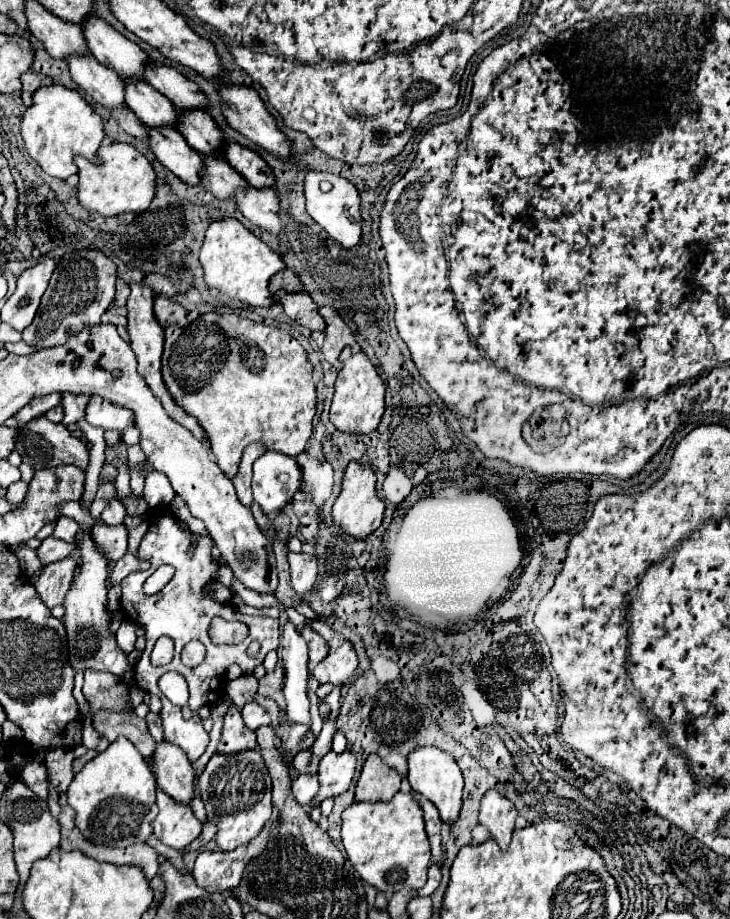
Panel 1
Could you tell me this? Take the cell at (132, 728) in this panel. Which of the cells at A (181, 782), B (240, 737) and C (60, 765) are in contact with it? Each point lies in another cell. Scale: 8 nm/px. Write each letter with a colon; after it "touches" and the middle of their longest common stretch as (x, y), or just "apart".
A: touches (153, 753)
B: apart
C: apart

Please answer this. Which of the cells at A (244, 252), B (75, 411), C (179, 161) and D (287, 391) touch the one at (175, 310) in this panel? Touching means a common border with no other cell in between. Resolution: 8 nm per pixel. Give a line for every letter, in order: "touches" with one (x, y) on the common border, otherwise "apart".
A: apart
B: apart
C: apart
D: touches (177, 325)

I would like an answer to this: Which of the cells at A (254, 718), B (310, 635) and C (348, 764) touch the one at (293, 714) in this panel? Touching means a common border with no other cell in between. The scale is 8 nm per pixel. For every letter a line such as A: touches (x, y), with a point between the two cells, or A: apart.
A: apart
B: touches (307, 649)
C: apart

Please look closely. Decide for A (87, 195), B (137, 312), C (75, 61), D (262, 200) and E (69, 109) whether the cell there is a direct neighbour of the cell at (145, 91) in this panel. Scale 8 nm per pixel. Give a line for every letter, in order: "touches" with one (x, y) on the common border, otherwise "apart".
A: apart
B: apart
C: touches (124, 92)
D: apart
E: apart

